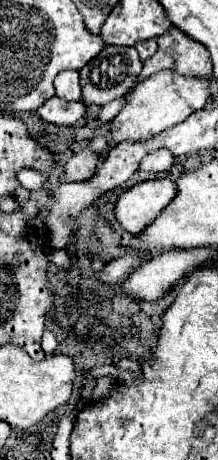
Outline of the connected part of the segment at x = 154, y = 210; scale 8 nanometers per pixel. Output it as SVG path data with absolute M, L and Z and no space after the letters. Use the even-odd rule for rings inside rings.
M170 179L140 181L118 195L114 203L116 221L124 231L138 235L160 215L160 211L174 199L174 195L176 185Z

